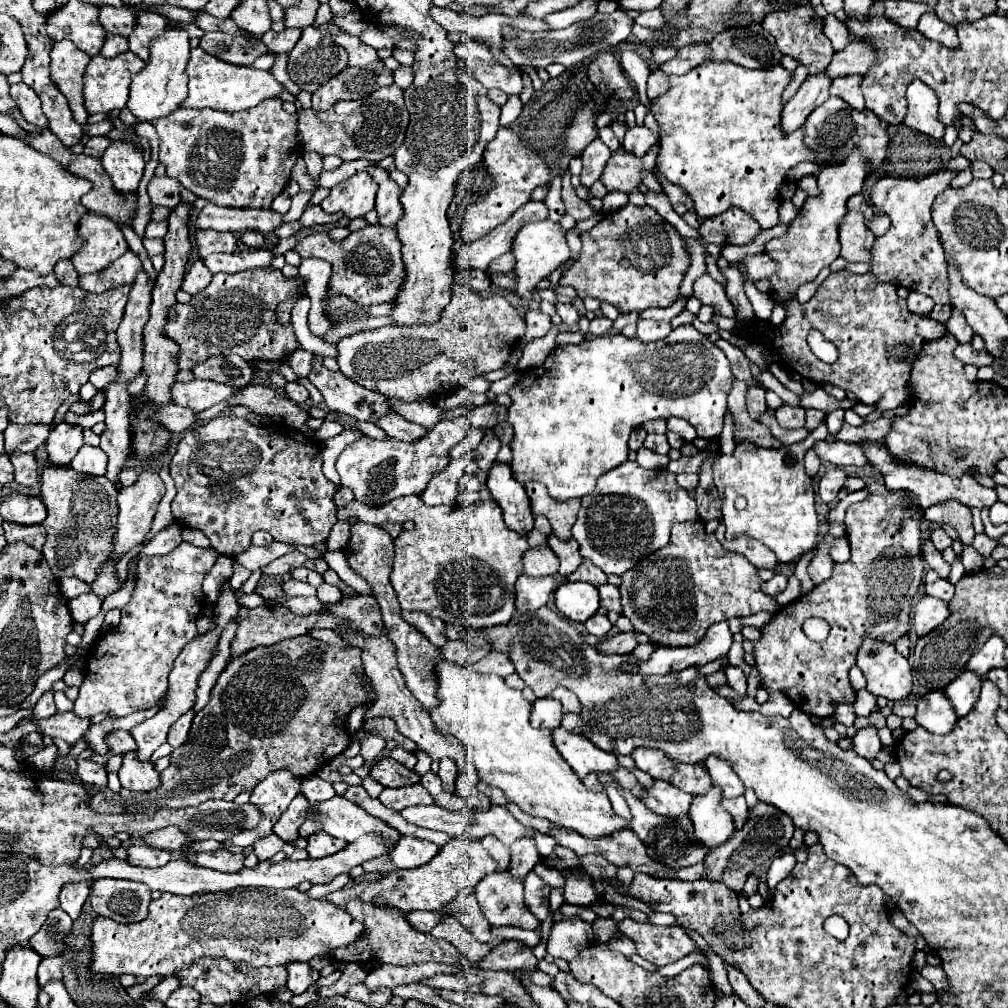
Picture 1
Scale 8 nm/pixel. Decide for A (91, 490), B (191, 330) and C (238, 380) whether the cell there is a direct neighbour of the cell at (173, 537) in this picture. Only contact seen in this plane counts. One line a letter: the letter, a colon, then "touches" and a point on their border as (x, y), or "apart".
A: apart
B: apart
C: apart

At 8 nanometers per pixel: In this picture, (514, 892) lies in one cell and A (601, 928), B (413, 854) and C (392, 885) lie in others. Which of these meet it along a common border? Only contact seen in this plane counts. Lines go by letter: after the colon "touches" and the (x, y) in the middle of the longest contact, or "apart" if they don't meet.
A: apart
B: apart
C: touches (485, 876)

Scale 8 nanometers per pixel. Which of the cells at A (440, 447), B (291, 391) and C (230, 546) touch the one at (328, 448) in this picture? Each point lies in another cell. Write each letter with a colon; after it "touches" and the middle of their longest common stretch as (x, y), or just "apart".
A: touches (339, 455)
B: apart
C: touches (322, 468)

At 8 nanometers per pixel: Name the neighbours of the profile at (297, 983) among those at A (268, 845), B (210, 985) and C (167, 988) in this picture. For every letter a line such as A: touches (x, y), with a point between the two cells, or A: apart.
A: apart
B: touches (287, 974)
C: apart

